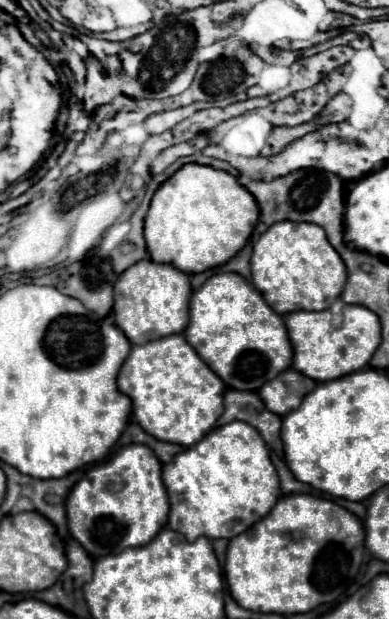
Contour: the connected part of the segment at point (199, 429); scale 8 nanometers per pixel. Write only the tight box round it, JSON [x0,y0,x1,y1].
[118,333,226,447]

